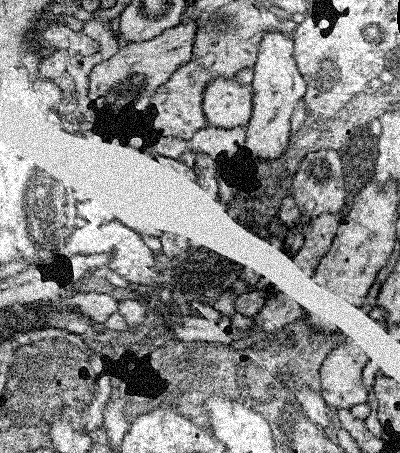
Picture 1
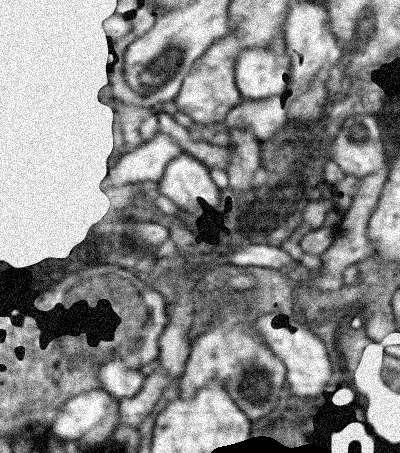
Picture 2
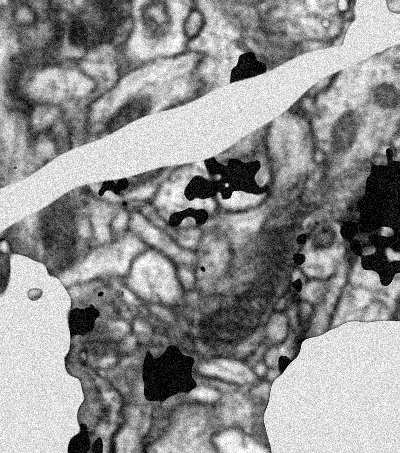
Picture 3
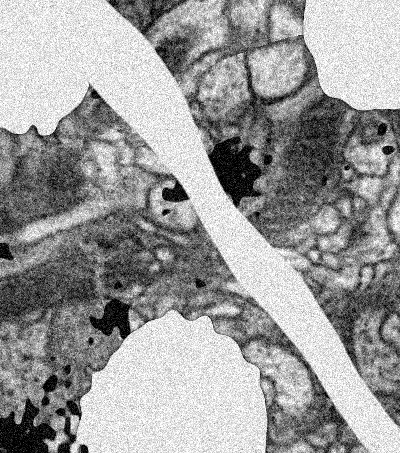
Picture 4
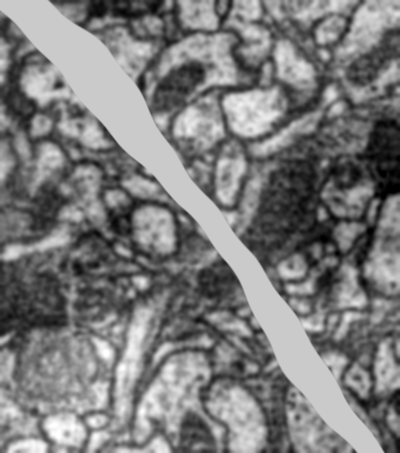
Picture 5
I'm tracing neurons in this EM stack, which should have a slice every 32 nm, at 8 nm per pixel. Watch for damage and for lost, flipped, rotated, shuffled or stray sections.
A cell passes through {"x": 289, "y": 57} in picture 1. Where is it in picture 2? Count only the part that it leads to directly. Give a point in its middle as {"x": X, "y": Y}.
{"x": 313, "y": 49}

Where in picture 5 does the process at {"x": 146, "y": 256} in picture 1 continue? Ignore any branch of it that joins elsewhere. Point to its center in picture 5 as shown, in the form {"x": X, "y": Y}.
{"x": 154, "y": 229}

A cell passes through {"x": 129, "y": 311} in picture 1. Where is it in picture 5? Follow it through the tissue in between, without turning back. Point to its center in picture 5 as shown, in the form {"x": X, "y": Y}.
{"x": 143, "y": 281}

